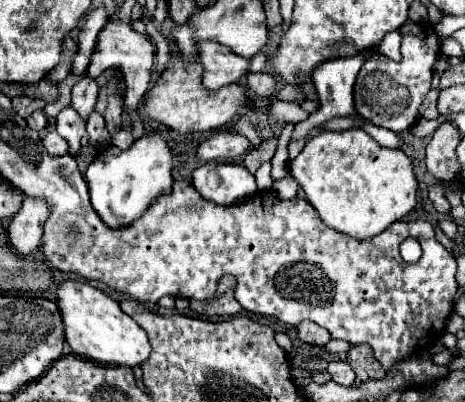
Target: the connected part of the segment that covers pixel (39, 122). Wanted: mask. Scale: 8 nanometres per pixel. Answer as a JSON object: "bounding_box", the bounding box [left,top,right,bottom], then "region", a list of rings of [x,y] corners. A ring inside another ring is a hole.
{"bounding_box":[26,111,48,131],"region":[[[34,111],[34,113],[26,119],[26,123],[28,123],[28,127],[30,127],[30,129],[40,131],[40,129],[44,129],[44,127],[46,127],[48,119],[46,119],[46,115],[44,115],[42,111]]]}

